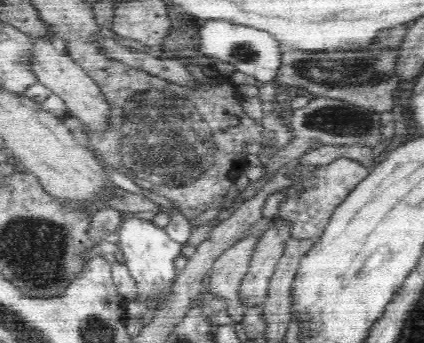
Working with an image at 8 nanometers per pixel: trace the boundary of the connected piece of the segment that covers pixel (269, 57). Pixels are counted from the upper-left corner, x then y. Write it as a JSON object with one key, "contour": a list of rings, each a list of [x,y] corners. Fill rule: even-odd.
{"contour":[[[209,19],[200,23],[198,49],[223,68],[252,75],[257,81],[270,82],[281,65],[281,45],[267,31],[239,25],[223,19]]]}

